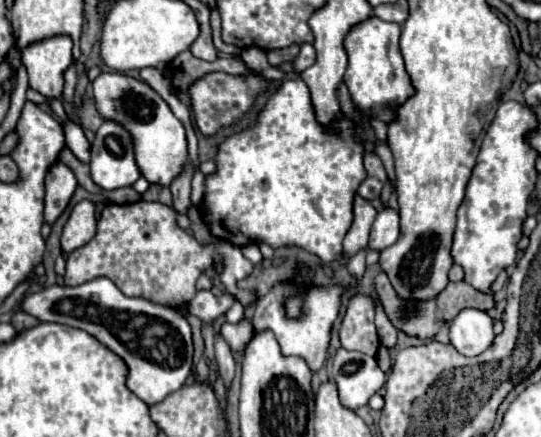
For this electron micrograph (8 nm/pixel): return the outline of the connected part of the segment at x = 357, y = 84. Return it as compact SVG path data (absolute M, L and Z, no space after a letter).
M371 17L353 27L345 39L349 55L345 85L351 91L353 103L357 111L361 111L365 117L379 117L385 123L393 119L395 107L401 105L409 95L413 95L413 87L409 85L409 77L403 67L403 57L399 53L399 31L401 27L397 23Z

